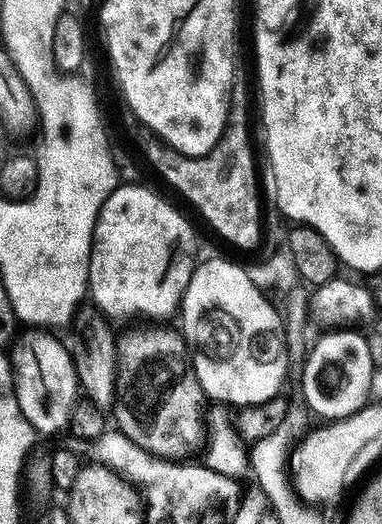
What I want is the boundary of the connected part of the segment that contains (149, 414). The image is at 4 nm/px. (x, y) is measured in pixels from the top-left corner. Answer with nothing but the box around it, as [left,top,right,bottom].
[112,325,208,461]

